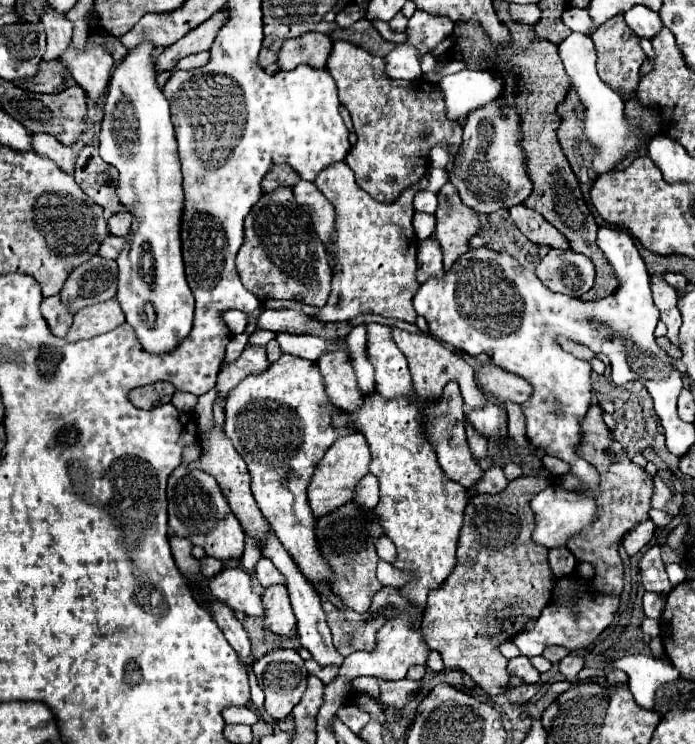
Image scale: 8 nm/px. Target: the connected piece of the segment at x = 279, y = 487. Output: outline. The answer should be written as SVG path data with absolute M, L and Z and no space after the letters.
M282 355L264 373L248 375L246 379L240 381L238 387L234 387L234 391L230 391L230 395L226 397L226 405L224 405L224 409L226 409L224 433L232 441L236 453L246 461L250 477L252 477L254 499L256 499L262 515L268 519L272 531L284 545L284 549L292 555L294 563L300 567L300 573L304 573L304 577L308 579L308 583L312 583L314 591L320 597L330 601L340 611L346 611L348 607L340 599L336 599L334 591L330 589L332 567L320 553L320 547L316 541L316 517L312 515L312 509L310 509L308 497L306 497L306 489L314 475L314 469L318 467L318 463L324 457L324 453L328 451L328 447L332 447L336 443L336 439L340 439L344 435L358 433L356 423L350 419L350 415L344 413L342 409L338 409L336 405L332 405L332 409L330 409L330 405L332 405L332 401L326 395L326 385L324 385L318 365L312 361L300 359L300 357Z

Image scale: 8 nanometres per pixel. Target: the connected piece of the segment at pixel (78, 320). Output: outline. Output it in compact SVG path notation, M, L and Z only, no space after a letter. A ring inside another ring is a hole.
M104 301L100 305L90 305L86 309L80 309L74 315L74 323L66 335L70 343L96 337L100 333L108 333L124 323L124 313L120 305L112 301Z

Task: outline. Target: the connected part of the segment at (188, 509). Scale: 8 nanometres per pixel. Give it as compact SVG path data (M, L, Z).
M188 445L184 449L182 465L168 479L168 525L174 535L186 537L192 545L200 545L208 557L220 561L240 559L244 553L244 531L236 515L232 515L216 479L194 465L194 459L198 457L200 445Z

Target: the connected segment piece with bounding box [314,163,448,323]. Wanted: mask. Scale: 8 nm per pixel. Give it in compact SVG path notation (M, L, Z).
M332 163L332 167L326 167L320 171L316 177L314 185L330 199L330 203L336 209L336 223L334 223L334 247L330 247L330 253L334 255L334 277L332 277L332 291L328 297L328 303L316 313L320 321L348 321L358 315L382 315L382 317L394 317L406 323L416 323L416 311L412 307L412 297L418 291L416 283L416 253L418 253L418 237L412 229L412 215L414 215L414 193L420 189L430 189L430 191L440 191L442 185L448 183L448 173L444 169L430 169L428 175L420 181L420 185L414 185L406 189L396 203L378 203L372 199L364 189L358 187L354 181L354 171L346 163Z

